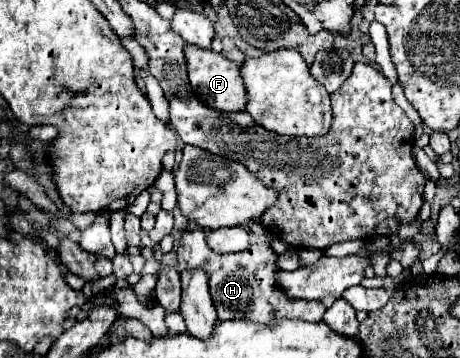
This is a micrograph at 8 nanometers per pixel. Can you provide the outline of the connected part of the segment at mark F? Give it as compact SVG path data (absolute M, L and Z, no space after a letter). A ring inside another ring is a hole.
M186 46L186 62L188 62L188 76L194 92L204 100L206 106L220 110L220 112L240 112L246 106L246 90L240 76L240 68L222 54L212 50L204 50L198 46Z

